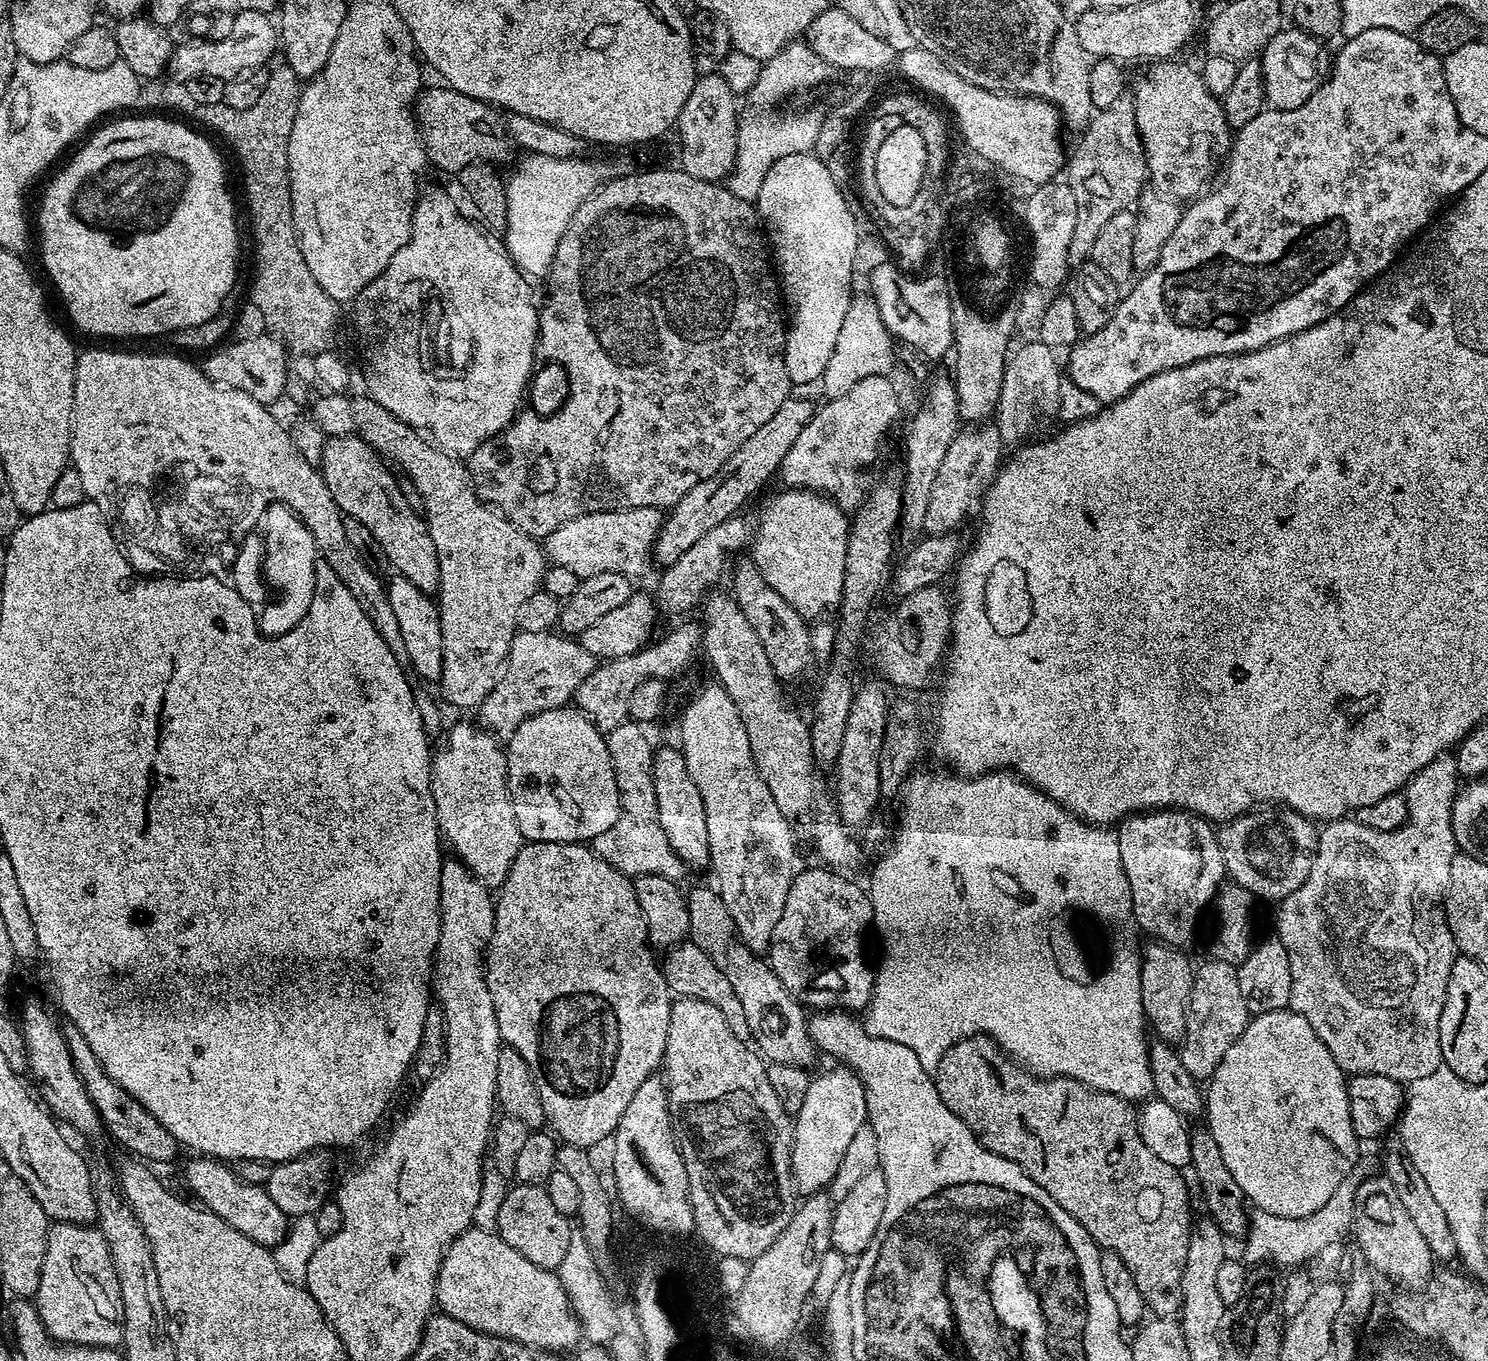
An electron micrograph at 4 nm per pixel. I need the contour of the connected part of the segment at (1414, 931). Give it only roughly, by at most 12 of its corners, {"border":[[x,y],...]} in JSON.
{"border":[[1460,771],[1325,823],[1279,901],[1291,1011],[1352,1076],[1442,1064]]}

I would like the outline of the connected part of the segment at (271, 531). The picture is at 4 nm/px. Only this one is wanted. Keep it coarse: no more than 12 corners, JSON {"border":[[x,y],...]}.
{"border":[[272,502],[262,555],[282,598],[261,636],[294,630],[316,589],[318,549],[297,512]]}

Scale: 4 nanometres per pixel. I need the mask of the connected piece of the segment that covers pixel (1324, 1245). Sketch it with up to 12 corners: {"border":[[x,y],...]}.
{"border":[[1361,1163],[1306,1218],[1253,1211],[1243,1263],[1304,1266],[1353,1231]]}

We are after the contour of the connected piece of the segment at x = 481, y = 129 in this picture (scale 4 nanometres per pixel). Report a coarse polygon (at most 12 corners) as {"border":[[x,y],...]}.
{"border":[[447,86],[414,105],[429,165],[501,166],[501,113]]}

